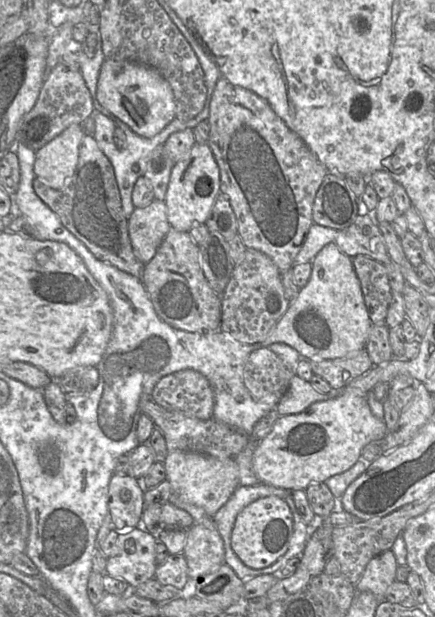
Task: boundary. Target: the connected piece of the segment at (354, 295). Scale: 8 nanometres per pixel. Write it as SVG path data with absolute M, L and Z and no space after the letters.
M332 242L313 258L307 284L299 289L285 314L259 344L269 347L273 343L285 343L307 360L343 358L366 347L372 325L352 258Z

